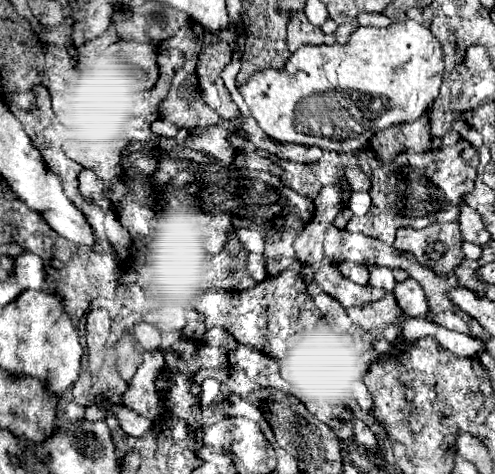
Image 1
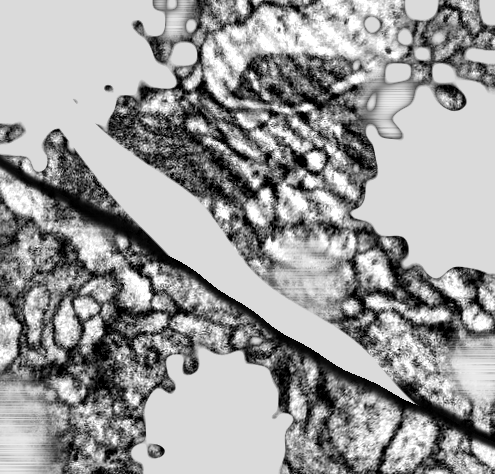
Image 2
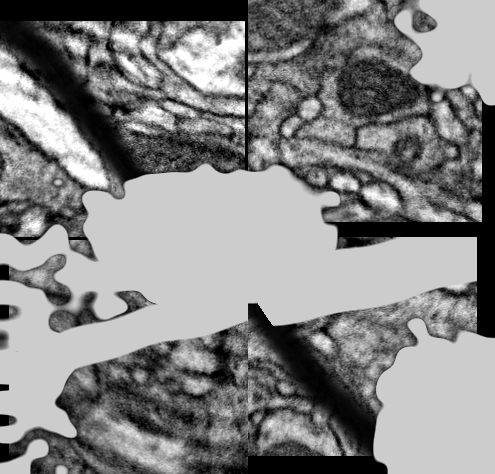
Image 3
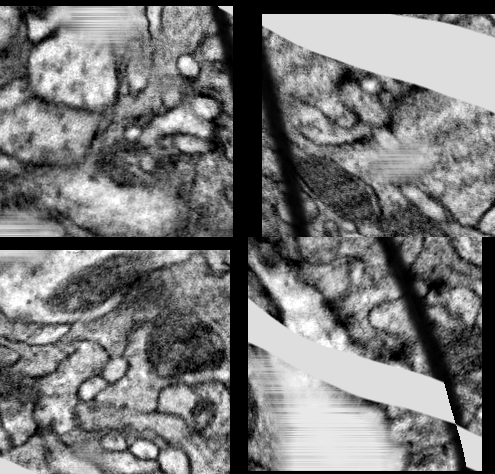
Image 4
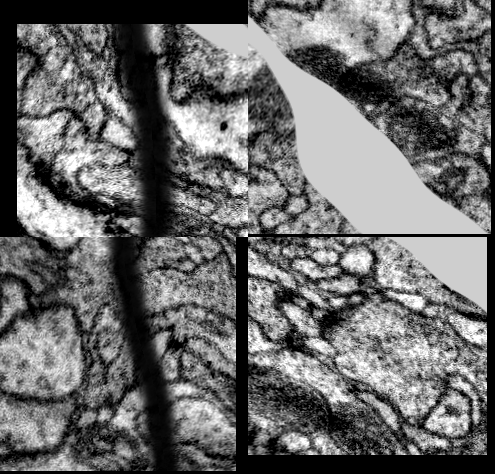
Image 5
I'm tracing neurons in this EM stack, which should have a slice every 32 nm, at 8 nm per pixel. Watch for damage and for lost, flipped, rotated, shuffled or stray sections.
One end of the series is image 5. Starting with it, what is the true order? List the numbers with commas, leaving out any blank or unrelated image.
5, 4, 3, 1, 2

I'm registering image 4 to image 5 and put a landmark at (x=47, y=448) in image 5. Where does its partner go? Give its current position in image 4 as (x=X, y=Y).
(x=67, y=156)

